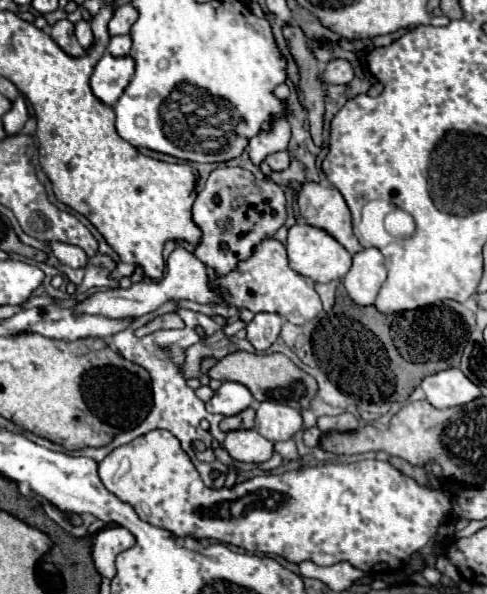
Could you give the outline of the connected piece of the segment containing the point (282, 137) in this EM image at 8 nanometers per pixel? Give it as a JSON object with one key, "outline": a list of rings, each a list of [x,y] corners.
{"outline":[[[281,118],[281,120],[277,120],[277,122],[273,124],[273,128],[271,128],[269,132],[263,132],[261,136],[255,136],[253,140],[249,140],[247,154],[249,154],[249,158],[251,158],[251,162],[253,162],[255,166],[261,166],[261,162],[263,162],[269,154],[287,150],[289,138],[291,138],[289,122],[287,122],[285,118]]]}

